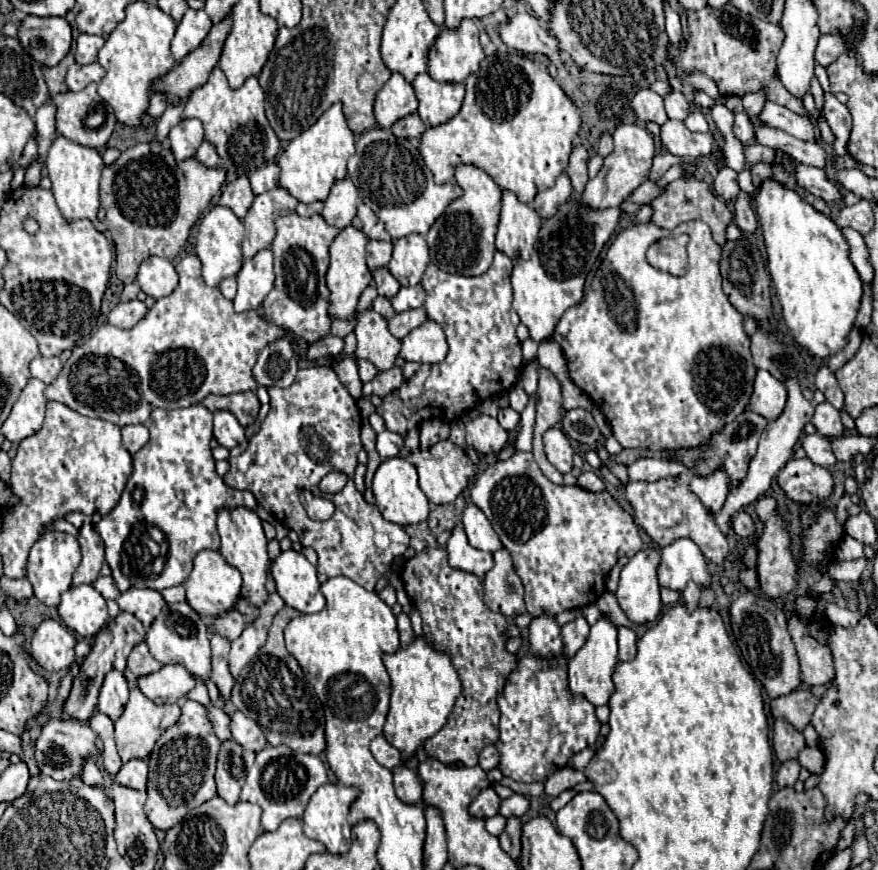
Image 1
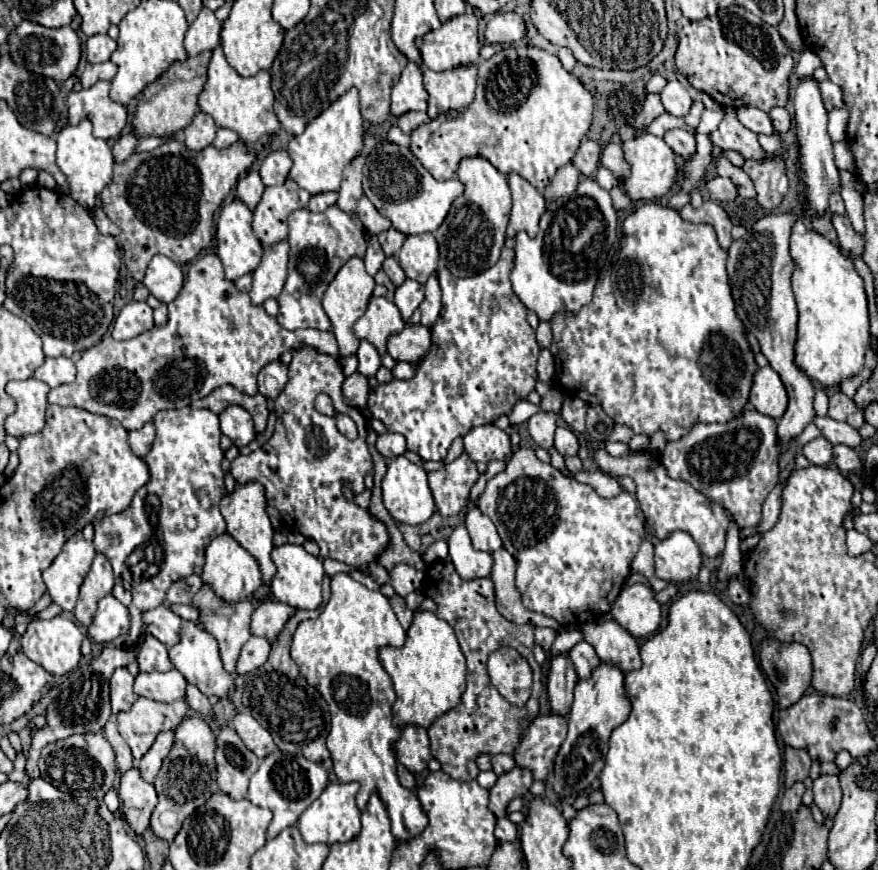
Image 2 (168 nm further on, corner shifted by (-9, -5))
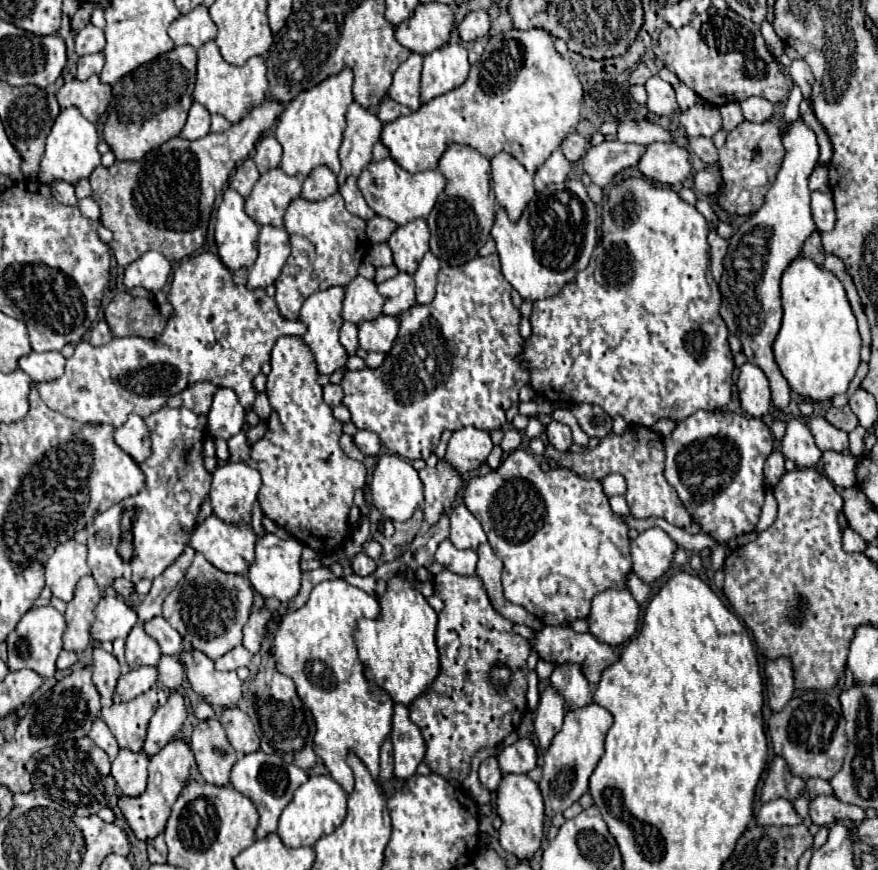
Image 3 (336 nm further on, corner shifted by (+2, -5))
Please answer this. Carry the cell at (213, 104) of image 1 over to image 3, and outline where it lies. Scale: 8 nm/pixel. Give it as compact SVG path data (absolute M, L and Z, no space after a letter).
M209 41L197 49L199 61L197 61L197 81L193 89L193 101L201 103L209 113L223 115L231 123L239 123L243 117L249 115L249 111L265 101L267 93L267 79L265 79L265 61L263 57L249 59L243 67L233 67L225 63L221 53L217 51L215 41Z

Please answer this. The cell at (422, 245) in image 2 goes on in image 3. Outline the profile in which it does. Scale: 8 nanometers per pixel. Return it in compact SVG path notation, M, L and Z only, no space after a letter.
M415 219L413 223L407 223L405 227L399 227L387 241L387 245L391 247L393 251L393 261L395 261L395 267L403 273L409 273L413 275L419 267L419 261L423 259L423 255L429 251L429 229L425 227L425 219Z

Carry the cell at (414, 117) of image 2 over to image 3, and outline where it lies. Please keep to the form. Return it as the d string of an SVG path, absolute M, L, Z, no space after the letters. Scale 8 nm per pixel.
M383 99L381 105L379 105L379 111L377 111L377 117L379 117L379 121L383 125L387 125L387 123L391 123L397 117L403 117L403 115L411 115L409 107L403 107L403 105L399 105L399 103L391 101L391 99Z

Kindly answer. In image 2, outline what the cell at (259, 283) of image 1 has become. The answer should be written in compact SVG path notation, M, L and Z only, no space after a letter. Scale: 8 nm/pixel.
M280 241L264 247L262 265L254 271L254 283L250 299L254 305L262 305L270 297L278 297L288 275L288 243Z

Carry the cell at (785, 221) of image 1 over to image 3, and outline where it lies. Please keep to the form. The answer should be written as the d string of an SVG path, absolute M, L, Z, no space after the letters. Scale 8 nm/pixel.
M799 255L783 273L781 297L785 313L773 353L789 387L813 401L845 393L861 361L861 335L843 283L813 259Z

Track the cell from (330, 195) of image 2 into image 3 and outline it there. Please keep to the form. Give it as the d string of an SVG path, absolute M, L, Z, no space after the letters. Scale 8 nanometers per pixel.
M317 167L317 171L313 171L313 175L309 175L303 183L303 191L301 191L301 199L305 201L321 201L327 199L329 195L337 193L337 181L335 181L335 173L331 173L327 167Z

